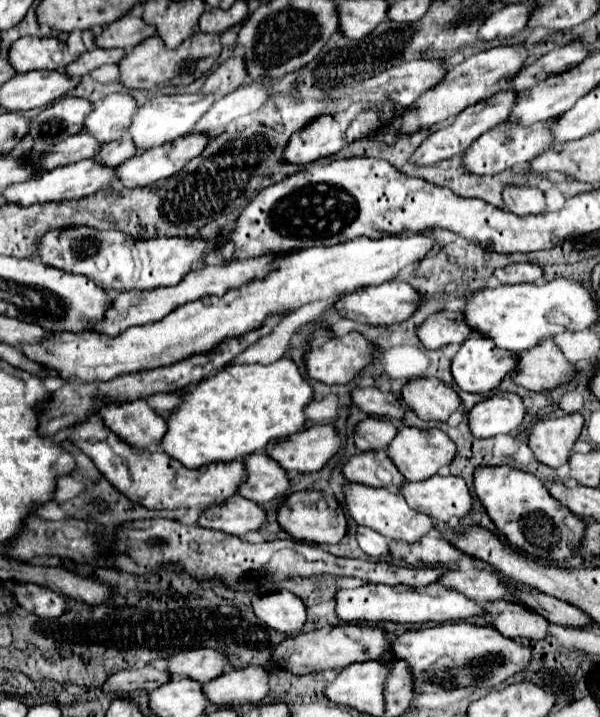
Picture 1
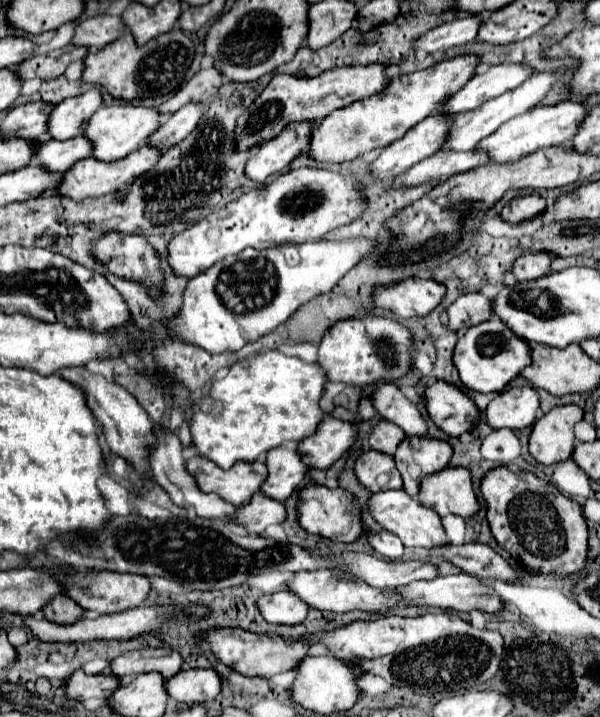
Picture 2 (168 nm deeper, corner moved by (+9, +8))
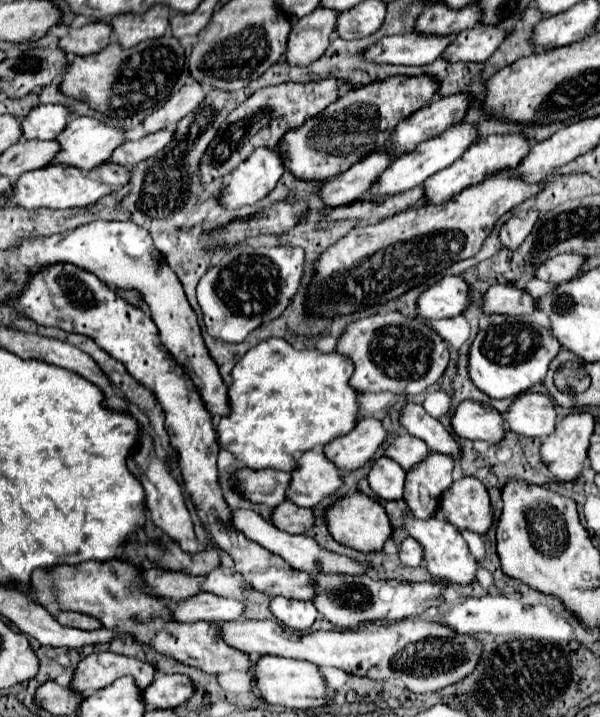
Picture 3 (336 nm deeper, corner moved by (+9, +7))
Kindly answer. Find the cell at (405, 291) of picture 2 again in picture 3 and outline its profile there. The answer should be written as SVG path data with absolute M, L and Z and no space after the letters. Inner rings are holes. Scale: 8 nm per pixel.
M445 276L437 284L429 286L417 300L417 316L425 320L453 318L459 316L469 300L467 300L467 284L461 276Z

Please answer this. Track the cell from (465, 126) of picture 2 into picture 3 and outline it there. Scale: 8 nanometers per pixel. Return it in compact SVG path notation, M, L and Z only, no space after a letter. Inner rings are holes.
M461 122L457 126L447 128L447 132L419 144L419 148L415 148L415 152L409 152L407 156L399 156L399 160L395 160L383 174L381 178L373 184L371 194L375 196L391 196L391 194L399 194L405 192L417 184L423 184L423 180L427 180L427 176L433 176L435 172L447 168L449 164L453 164L459 156L463 156L463 152L477 140L479 132L477 132L477 124L469 124L469 122Z

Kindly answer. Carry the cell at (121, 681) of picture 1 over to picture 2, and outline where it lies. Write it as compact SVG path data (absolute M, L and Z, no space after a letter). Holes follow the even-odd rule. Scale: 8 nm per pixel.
M75 671L65 681L65 697L85 701L89 697L107 699L111 691L119 685L119 679L113 675L85 675L83 671Z

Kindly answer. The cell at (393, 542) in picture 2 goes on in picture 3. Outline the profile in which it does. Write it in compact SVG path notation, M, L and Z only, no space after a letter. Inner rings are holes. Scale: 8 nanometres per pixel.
M405 538L399 548L399 560L405 566L421 566L423 564L423 550L413 538Z

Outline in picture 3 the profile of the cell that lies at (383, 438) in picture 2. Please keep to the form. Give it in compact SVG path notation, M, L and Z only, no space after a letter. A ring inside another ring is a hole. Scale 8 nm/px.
M399 434L385 450L385 456L389 456L391 460L395 460L397 464L401 464L405 470L409 470L411 466L419 464L425 456L427 456L429 448L423 440L411 436L411 434Z

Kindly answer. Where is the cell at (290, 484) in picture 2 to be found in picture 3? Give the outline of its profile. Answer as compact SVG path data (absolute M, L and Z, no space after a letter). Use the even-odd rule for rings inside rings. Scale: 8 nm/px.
M313 448L311 452L303 452L303 456L299 456L299 468L291 472L287 500L303 508L313 508L321 498L333 494L341 484L341 472L325 458L321 448Z

